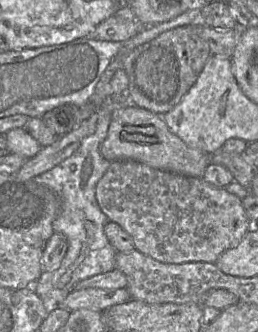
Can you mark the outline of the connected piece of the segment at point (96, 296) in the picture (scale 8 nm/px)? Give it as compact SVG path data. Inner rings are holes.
M84 288L73 290L63 301L61 307L70 312L78 309L104 311L129 299L130 294L126 288Z

